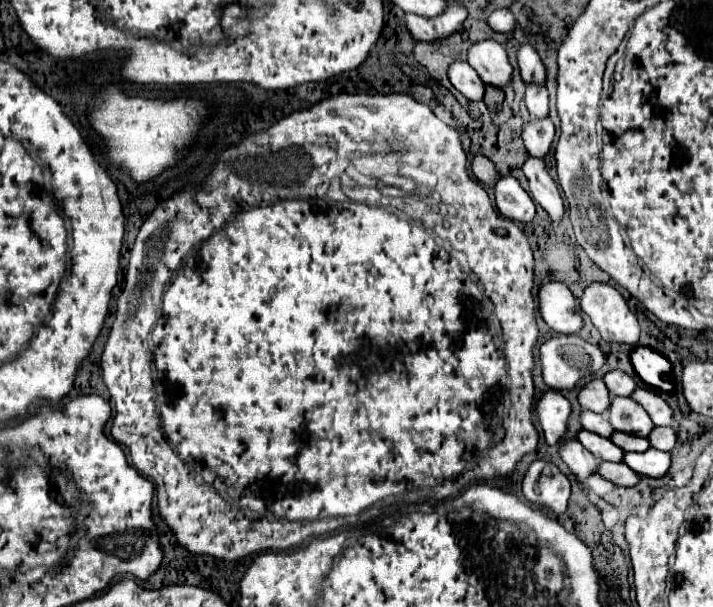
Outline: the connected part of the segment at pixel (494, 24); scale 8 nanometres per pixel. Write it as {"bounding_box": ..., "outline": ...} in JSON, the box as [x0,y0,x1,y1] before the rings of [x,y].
{"bounding_box":[487,9,517,33],"outline":[[[497,9],[491,13],[491,17],[487,19],[489,27],[497,33],[511,33],[517,27],[517,21],[513,17],[513,13],[509,9]]]}

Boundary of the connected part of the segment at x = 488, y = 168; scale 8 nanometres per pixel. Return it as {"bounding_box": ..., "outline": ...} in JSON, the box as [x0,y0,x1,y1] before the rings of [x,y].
{"bounding_box":[473,155,499,187],"outline":[[[477,155],[477,157],[473,159],[473,173],[475,173],[475,177],[477,177],[481,183],[487,183],[487,185],[491,185],[491,187],[495,187],[497,179],[499,179],[499,171],[497,171],[495,165],[493,165],[487,157],[483,157],[483,155]]]}

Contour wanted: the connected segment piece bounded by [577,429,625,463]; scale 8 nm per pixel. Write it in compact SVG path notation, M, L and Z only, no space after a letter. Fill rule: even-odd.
M579 431L577 439L583 443L583 447L587 447L597 459L601 461L615 461L621 463L625 457L625 451L621 451L621 447L617 447L611 439L605 439L601 435L595 435L591 431Z

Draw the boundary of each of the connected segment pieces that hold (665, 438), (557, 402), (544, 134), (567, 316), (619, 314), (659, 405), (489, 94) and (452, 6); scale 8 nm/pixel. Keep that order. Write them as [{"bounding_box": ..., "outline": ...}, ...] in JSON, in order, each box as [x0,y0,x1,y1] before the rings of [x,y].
[{"bounding_box":[649,427,677,451],"outline":[[[655,427],[649,435],[649,443],[659,451],[673,451],[677,445],[677,431],[671,427]]]},{"bounding_box":[537,391,571,445],"outline":[[[547,391],[537,403],[539,425],[549,445],[559,445],[567,433],[567,421],[571,417],[571,403],[559,391]]]},{"bounding_box":[523,119,555,159],"outline":[[[541,119],[541,121],[533,121],[533,123],[523,125],[525,147],[527,147],[529,155],[533,155],[537,159],[547,157],[553,139],[555,139],[555,125],[551,119]]]},{"bounding_box":[539,283,583,335],"outline":[[[547,283],[539,291],[539,307],[545,323],[563,335],[579,333],[583,329],[583,319],[577,309],[577,301],[565,283]]]},{"bounding_box":[581,281,639,347],"outline":[[[599,281],[589,283],[581,297],[581,309],[591,317],[605,341],[631,347],[639,343],[639,321],[613,285]]]},{"bounding_box":[631,389,673,425],"outline":[[[637,389],[631,397],[645,407],[645,411],[649,413],[649,417],[655,425],[671,425],[673,423],[671,407],[657,393],[653,393],[649,389]]]},{"bounding_box":[483,87,505,113],"outline":[[[485,87],[485,97],[483,97],[483,103],[487,105],[487,109],[491,111],[491,113],[499,113],[501,109],[503,109],[503,99],[505,99],[505,95],[503,95],[503,91],[501,89],[495,89],[495,87]]]},{"bounding_box":[407,1,467,43],"outline":[[[449,1],[445,13],[427,19],[413,13],[407,13],[407,27],[415,41],[433,43],[433,39],[445,39],[445,35],[453,35],[453,31],[461,29],[461,23],[467,17],[467,9],[455,1]]]}]

